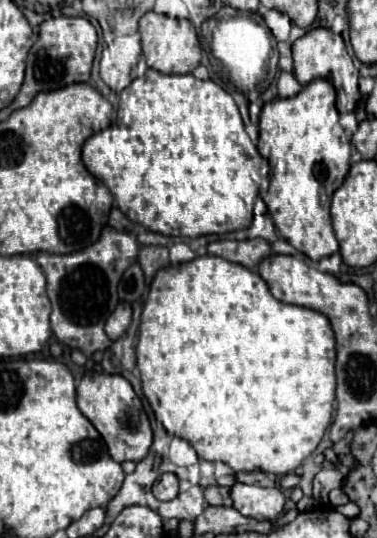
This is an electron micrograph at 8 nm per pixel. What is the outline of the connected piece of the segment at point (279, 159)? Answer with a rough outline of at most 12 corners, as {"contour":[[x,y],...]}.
{"contour":[[333,85],[265,103],[257,149],[277,233],[337,253],[329,205],[351,167]]}

